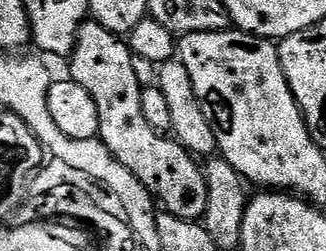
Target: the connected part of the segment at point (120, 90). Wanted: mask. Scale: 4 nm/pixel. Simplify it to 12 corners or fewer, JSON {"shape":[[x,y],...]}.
{"shape":[[89,19],[71,80],[99,140],[178,219],[200,221],[201,162],[142,115],[127,40]]}

